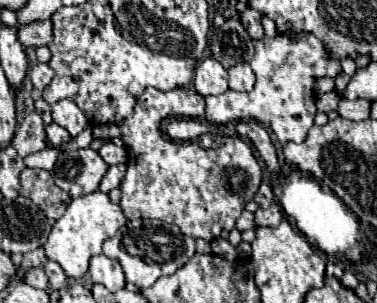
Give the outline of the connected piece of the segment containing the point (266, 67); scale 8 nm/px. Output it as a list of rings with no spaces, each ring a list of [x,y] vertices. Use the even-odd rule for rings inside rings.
[[[277,35],[273,39],[265,37],[261,41],[255,41],[255,55],[251,59],[251,67],[257,77],[253,91],[227,91],[215,97],[207,97],[205,119],[211,123],[255,119],[265,127],[271,127],[281,143],[303,143],[317,113],[313,83],[319,77],[335,79],[341,73],[339,61],[335,61],[331,53],[323,47],[323,43],[319,43],[319,39],[315,39],[313,35],[307,35],[305,41],[291,41],[289,35]]]

